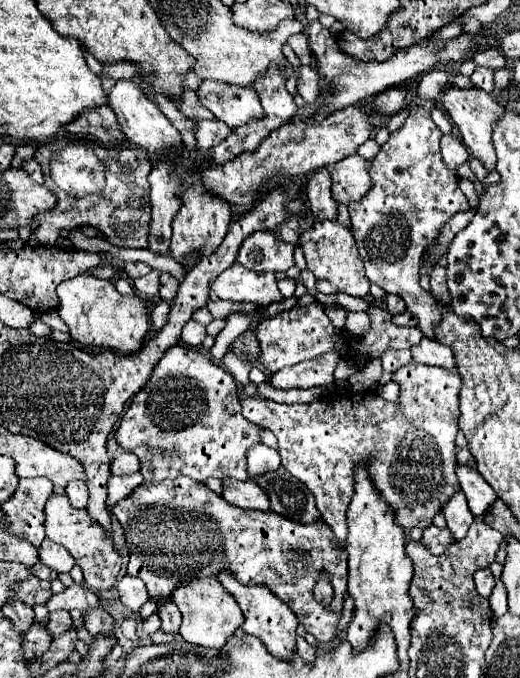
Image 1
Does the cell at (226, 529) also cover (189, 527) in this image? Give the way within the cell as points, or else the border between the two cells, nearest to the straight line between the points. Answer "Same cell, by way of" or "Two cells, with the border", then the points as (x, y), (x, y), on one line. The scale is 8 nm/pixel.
Same cell, by way of (209, 534)

